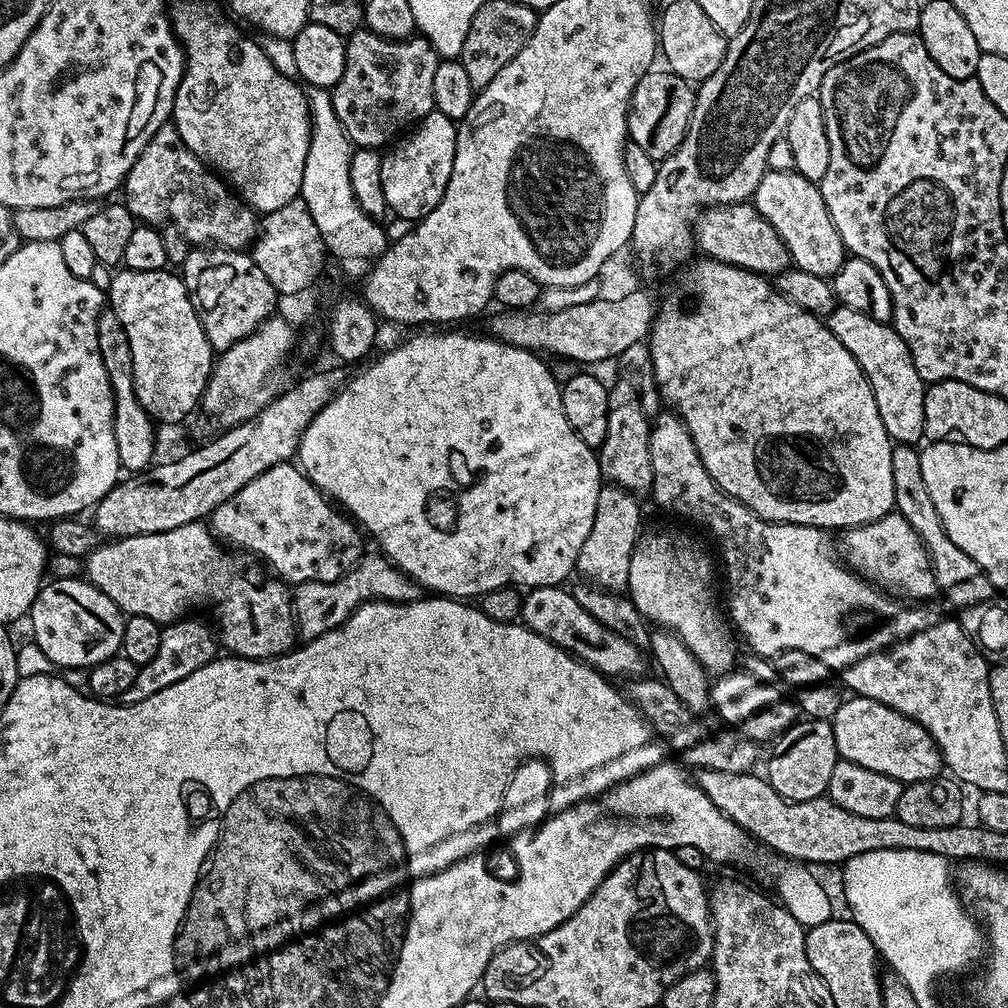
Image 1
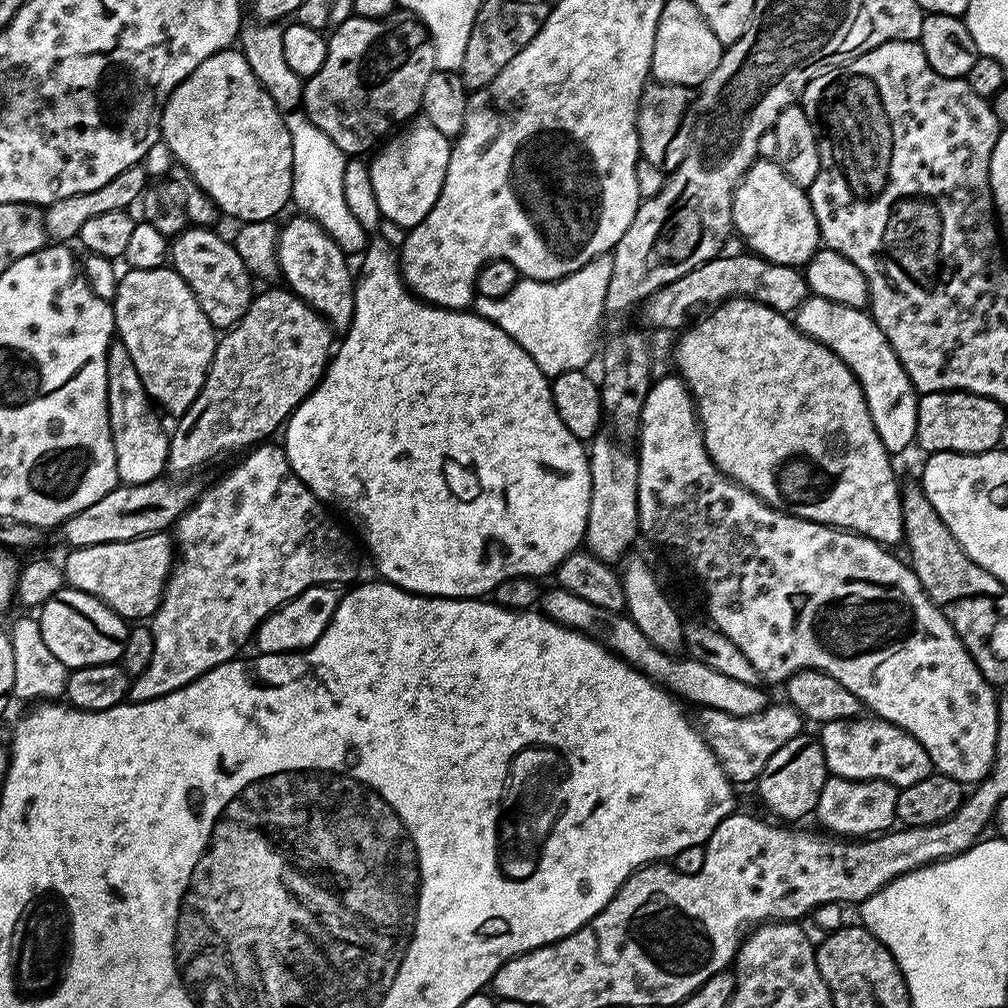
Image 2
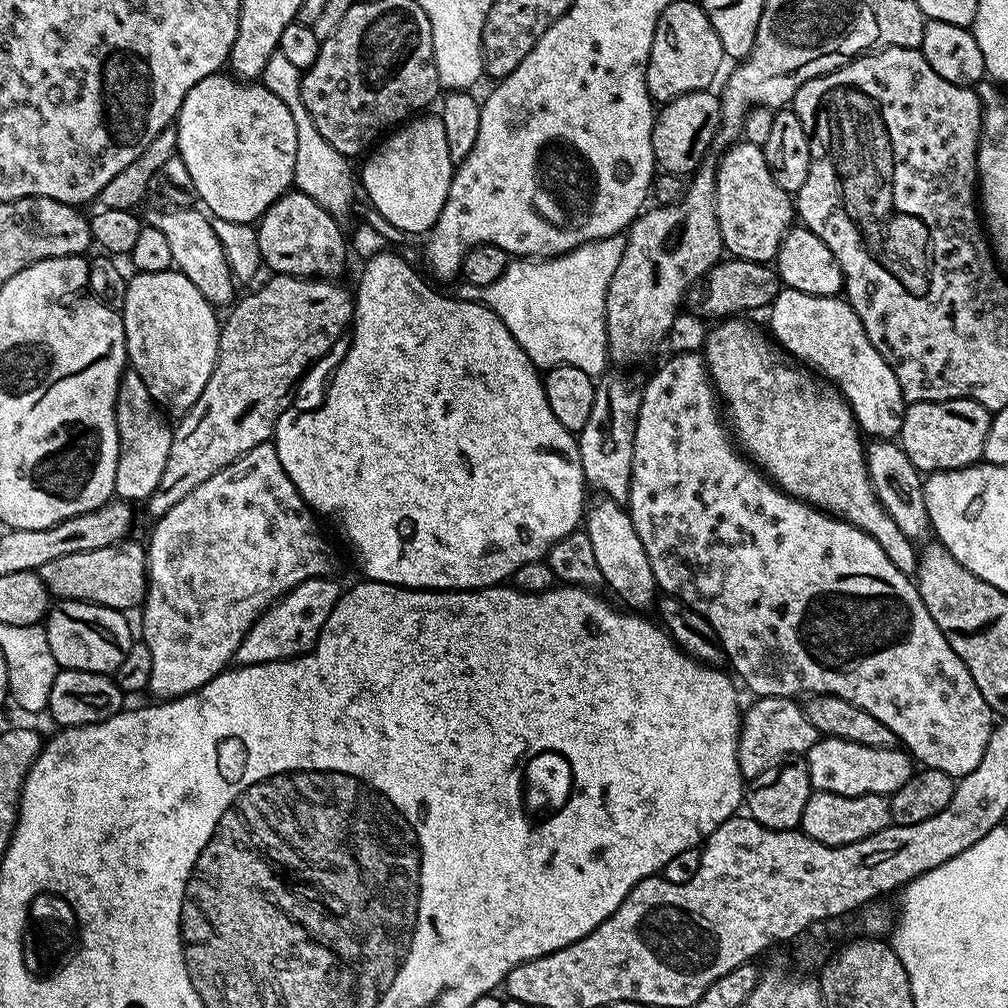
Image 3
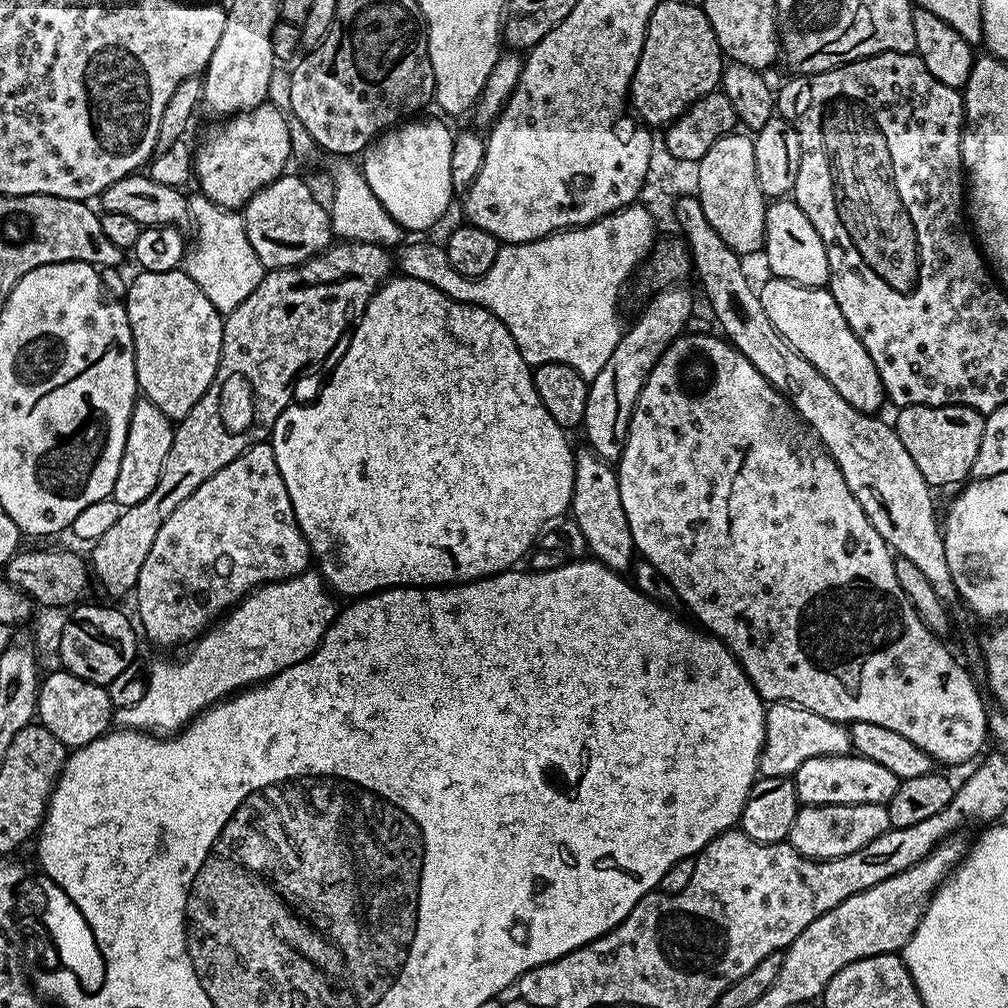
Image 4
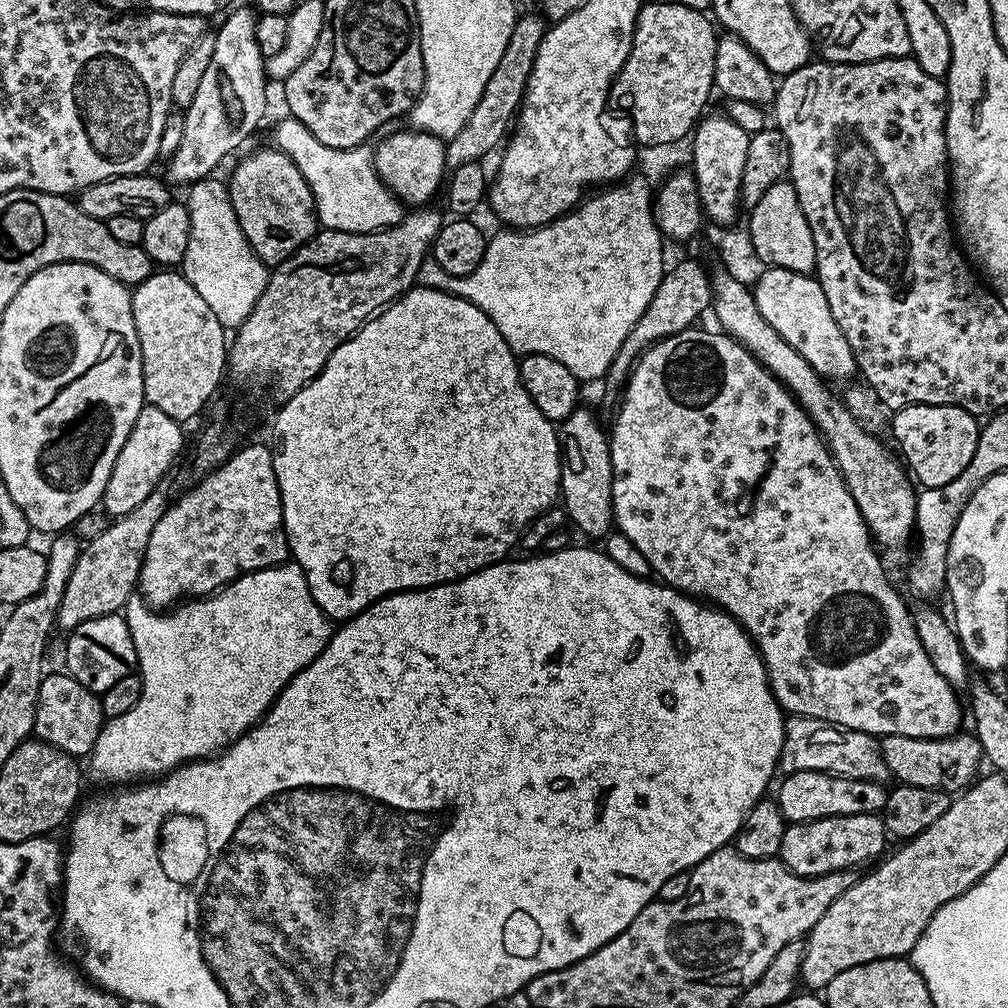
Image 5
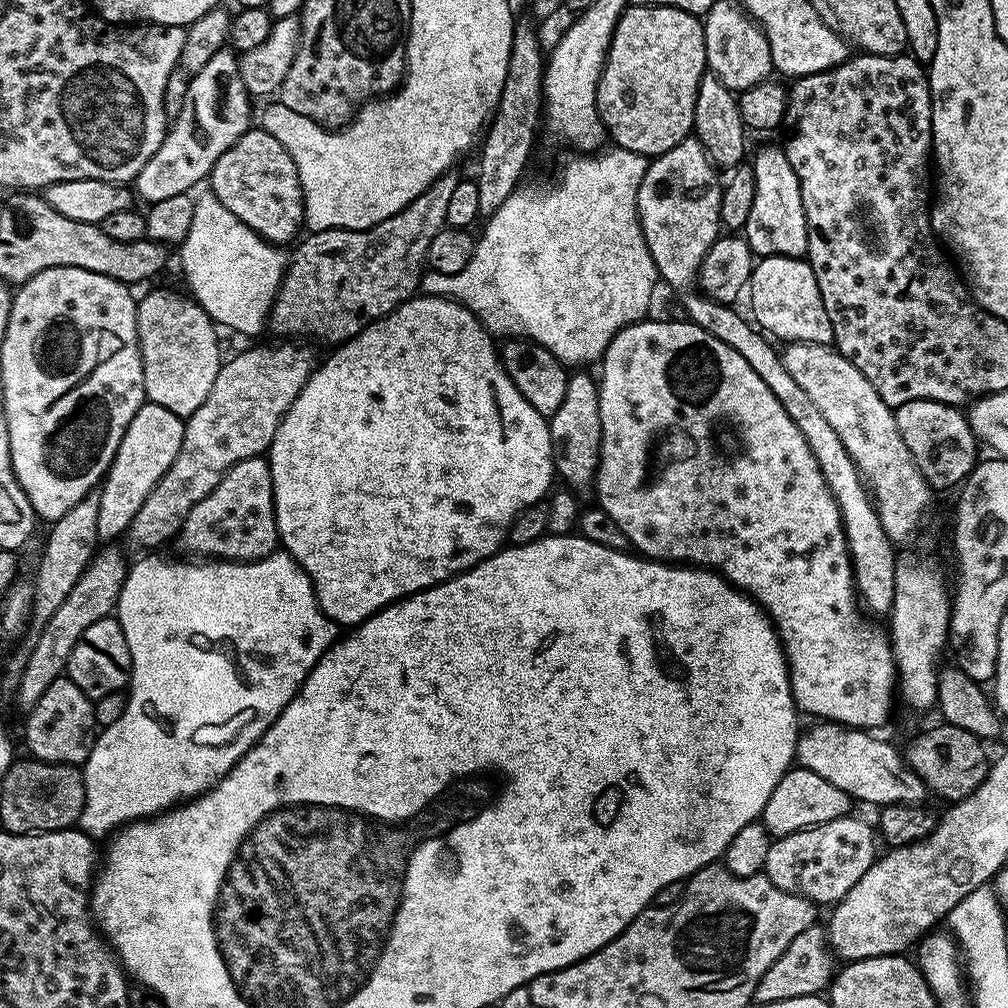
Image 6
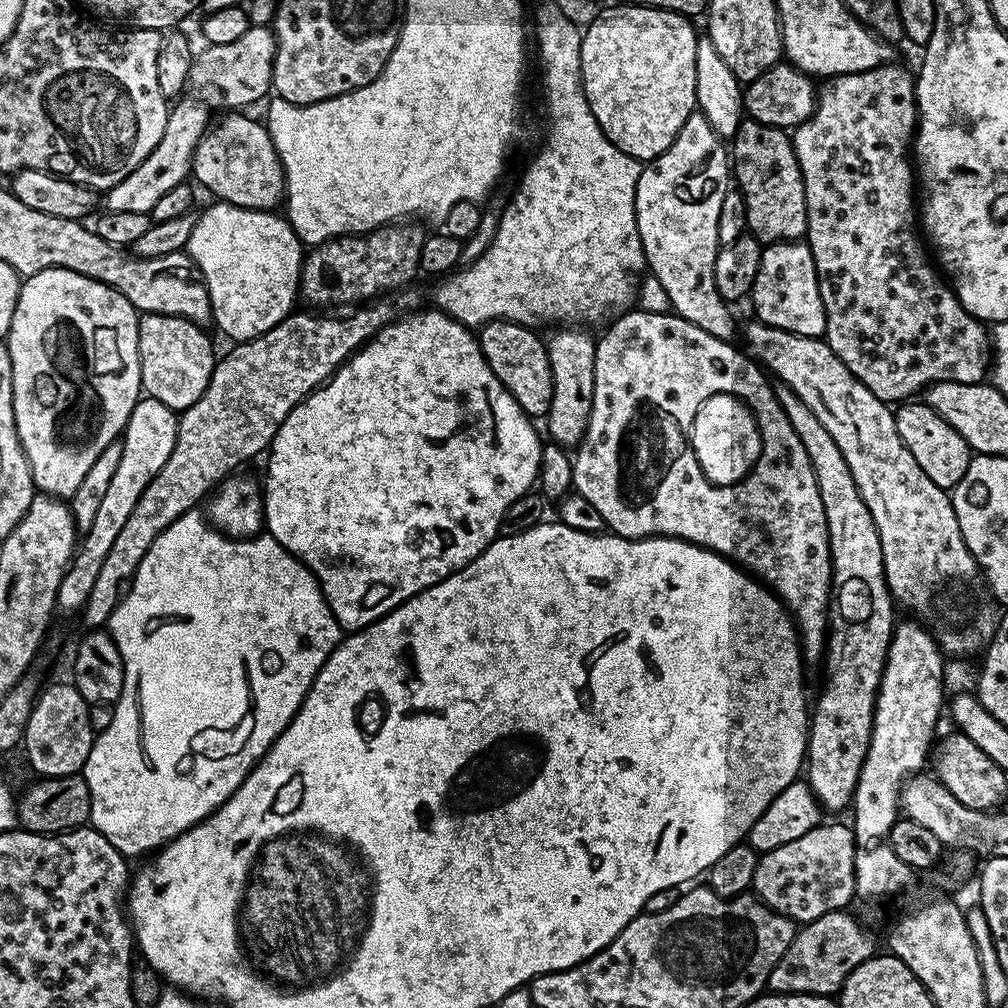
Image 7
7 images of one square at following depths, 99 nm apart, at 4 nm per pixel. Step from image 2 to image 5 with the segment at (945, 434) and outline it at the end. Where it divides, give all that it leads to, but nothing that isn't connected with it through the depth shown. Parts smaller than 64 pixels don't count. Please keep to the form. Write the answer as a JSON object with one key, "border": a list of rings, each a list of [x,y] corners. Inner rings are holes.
{"border":[[[911,404],[895,409],[891,416],[892,436],[900,447],[899,455],[921,489],[946,486],[970,466],[981,425],[966,410],[953,404]]]}

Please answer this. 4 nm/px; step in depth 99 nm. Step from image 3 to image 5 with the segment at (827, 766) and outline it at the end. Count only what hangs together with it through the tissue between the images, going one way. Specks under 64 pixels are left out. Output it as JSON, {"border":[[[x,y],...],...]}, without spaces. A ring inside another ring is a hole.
{"border":[[[802,770],[789,772],[783,777],[780,793],[774,796],[788,824],[801,824],[807,820],[849,816],[850,814],[880,814],[886,806],[889,789],[875,780],[855,780],[845,776],[831,776],[828,772]]]}

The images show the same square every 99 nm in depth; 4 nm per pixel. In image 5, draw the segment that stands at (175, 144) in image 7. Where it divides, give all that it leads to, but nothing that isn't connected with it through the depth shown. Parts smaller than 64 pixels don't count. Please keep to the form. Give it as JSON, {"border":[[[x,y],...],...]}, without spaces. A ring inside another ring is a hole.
{"border":[[[249,7],[250,9],[234,8],[223,17],[223,19],[225,18],[224,25],[218,30],[215,29],[216,41],[210,66],[207,67],[206,74],[203,76],[201,84],[198,85],[198,91],[194,93],[194,102],[190,102],[190,106],[183,109],[185,133],[182,135],[182,142],[179,143],[178,150],[174,151],[172,158],[166,164],[169,176],[167,179],[173,185],[176,183],[190,186],[195,180],[211,177],[215,173],[212,171],[259,126],[260,119],[263,118],[264,111],[268,108],[270,80],[265,73],[266,58],[258,50],[256,41],[257,13],[251,7]]]}

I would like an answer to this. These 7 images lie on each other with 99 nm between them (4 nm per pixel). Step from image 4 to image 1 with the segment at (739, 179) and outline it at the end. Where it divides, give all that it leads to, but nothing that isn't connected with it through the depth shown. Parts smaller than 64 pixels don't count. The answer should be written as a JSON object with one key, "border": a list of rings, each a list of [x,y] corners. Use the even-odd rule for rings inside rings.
{"border":[[[794,170],[791,172],[765,172],[762,182],[758,182],[754,197],[756,211],[782,238],[786,246],[791,263],[795,267],[806,270],[806,274],[818,274],[819,276],[833,277],[845,262],[846,249],[834,222],[830,218],[830,210],[826,210],[826,202],[820,193],[820,185],[802,178]]]}

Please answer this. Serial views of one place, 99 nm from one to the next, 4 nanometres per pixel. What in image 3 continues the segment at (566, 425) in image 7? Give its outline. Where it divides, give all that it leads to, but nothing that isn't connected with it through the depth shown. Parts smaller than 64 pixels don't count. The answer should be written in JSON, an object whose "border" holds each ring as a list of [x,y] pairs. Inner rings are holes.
{"border":[[[608,496],[598,497],[593,504],[591,501],[586,508],[586,531],[590,543],[594,546],[594,559],[598,561],[598,570],[602,574],[606,588],[609,588],[624,603],[625,609],[651,609],[658,599],[658,585],[654,578],[654,570],[650,570],[650,558],[646,558],[642,538],[638,538],[638,530],[634,530],[634,522],[628,517],[625,505],[623,503],[615,504]]]}

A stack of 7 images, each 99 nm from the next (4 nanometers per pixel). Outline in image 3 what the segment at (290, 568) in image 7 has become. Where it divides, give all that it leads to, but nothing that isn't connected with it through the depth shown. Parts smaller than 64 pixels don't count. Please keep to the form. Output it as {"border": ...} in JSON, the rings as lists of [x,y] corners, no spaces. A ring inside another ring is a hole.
{"border":[[[323,579],[302,582],[265,610],[254,622],[246,638],[242,638],[242,646],[238,646],[234,657],[235,663],[265,664],[275,660],[291,660],[310,652],[314,638],[319,636],[334,603],[333,597],[324,596],[324,583]]]}

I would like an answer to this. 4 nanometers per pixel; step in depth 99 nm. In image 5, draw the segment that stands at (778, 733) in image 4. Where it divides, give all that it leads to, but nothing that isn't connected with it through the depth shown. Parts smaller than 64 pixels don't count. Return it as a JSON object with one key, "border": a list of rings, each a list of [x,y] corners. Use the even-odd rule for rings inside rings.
{"border":[[[789,715],[785,719],[784,741],[778,768],[784,774],[814,770],[855,780],[884,782],[889,779],[888,767],[880,753],[880,740],[877,737],[809,716]]]}

